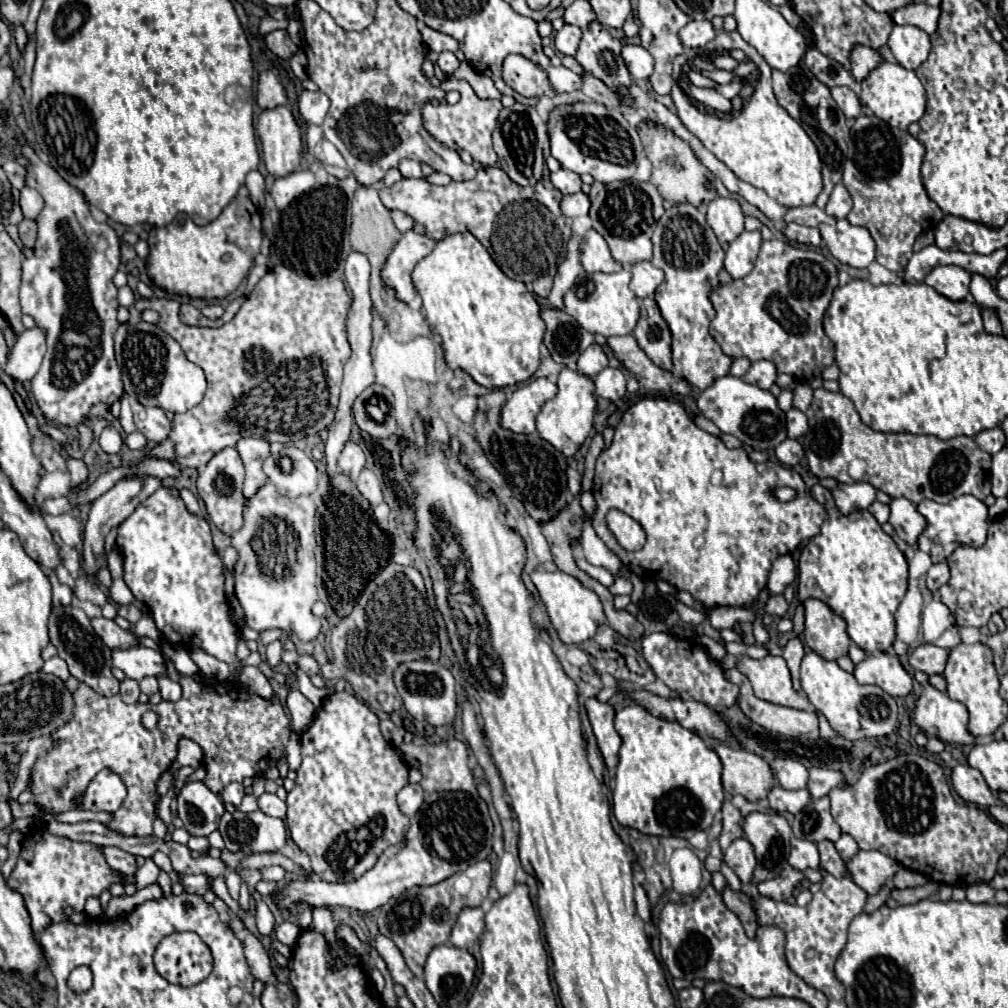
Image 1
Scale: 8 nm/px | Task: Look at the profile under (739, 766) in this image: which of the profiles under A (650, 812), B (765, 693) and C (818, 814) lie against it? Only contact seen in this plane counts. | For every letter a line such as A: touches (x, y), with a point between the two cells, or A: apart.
A: touches (721, 770)
B: apart
C: apart

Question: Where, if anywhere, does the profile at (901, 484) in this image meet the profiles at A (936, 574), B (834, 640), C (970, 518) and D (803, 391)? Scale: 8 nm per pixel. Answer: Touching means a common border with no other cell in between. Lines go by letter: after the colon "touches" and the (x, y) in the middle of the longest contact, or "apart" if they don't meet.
A: apart
B: apart
C: touches (950, 499)
D: touches (811, 401)

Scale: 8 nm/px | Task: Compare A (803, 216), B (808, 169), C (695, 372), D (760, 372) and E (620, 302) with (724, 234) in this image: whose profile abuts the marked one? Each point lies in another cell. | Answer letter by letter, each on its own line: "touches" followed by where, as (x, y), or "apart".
A: apart
B: apart
C: touches (712, 229)
D: apart
E: apart

